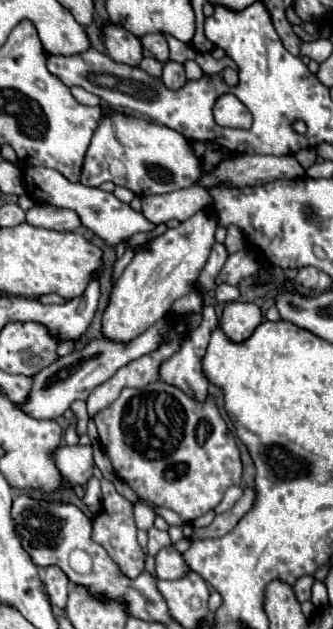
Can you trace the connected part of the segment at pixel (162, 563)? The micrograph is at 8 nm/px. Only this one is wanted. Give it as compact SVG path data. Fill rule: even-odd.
M174 547L160 549L156 555L156 577L158 579L178 579L188 571L182 555Z

